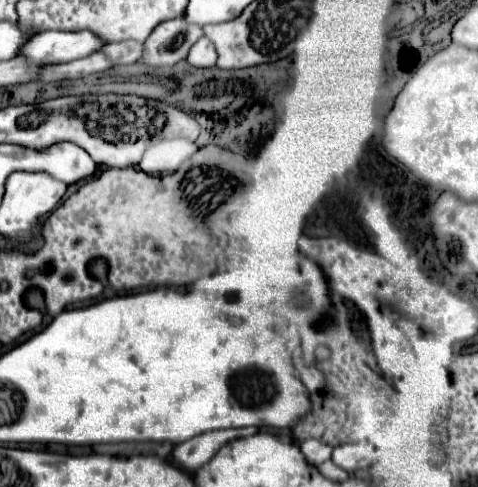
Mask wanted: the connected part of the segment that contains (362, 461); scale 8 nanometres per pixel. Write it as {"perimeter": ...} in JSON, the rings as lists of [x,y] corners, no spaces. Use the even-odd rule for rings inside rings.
{"perimeter":[[[350,443],[350,445],[338,445],[332,453],[332,461],[346,469],[346,471],[358,471],[368,469],[374,465],[374,447],[368,443]]]}

